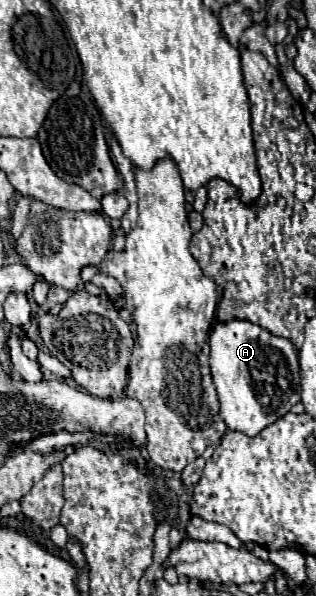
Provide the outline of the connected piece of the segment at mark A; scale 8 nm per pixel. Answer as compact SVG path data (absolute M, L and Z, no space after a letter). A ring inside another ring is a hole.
M232 320L226 324L214 324L208 344L210 372L220 400L220 416L230 430L256 436L290 412L300 400L300 368L290 340L272 336L268 330L252 322Z

